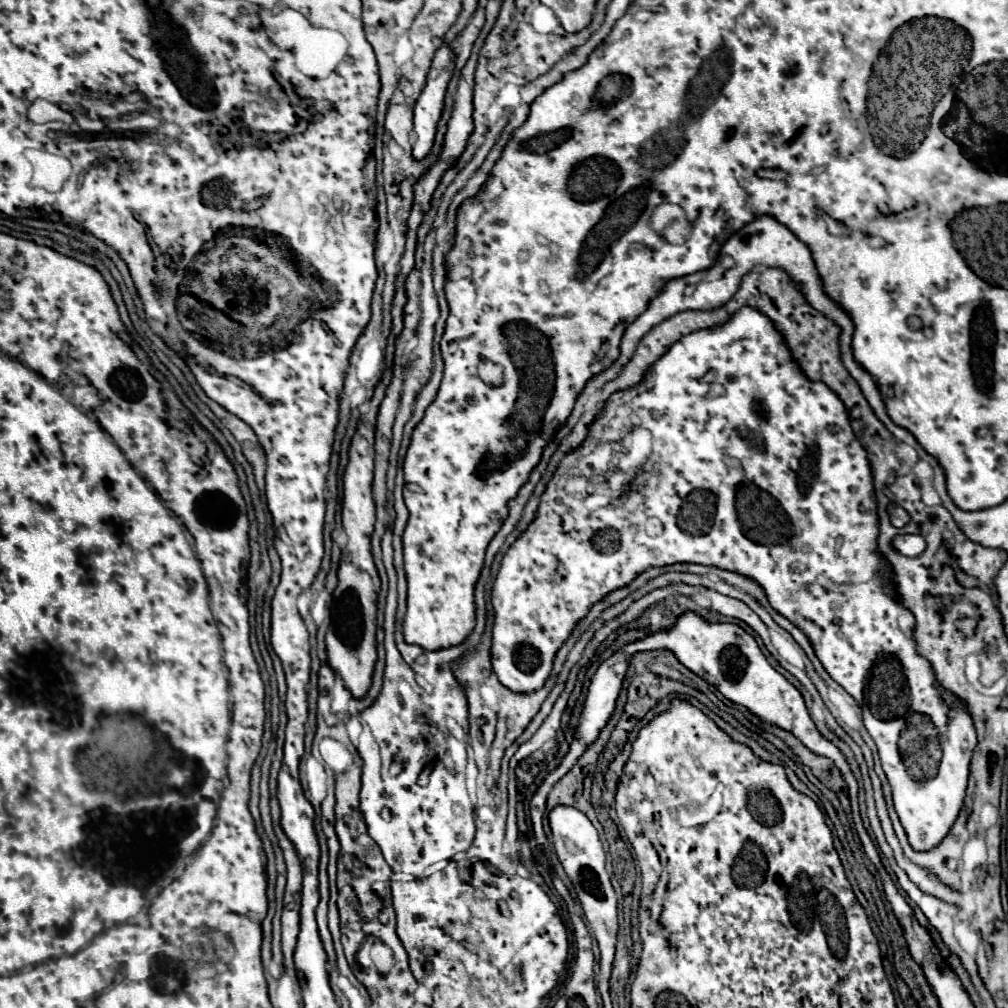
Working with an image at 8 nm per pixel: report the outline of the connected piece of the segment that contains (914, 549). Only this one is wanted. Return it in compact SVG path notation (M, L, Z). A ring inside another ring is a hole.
M902 535L902 537L896 537L894 545L898 545L906 557L918 557L926 549L926 541L924 541L922 535Z

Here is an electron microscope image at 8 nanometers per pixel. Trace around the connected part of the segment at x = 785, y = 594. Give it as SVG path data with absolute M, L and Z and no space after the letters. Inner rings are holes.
M742 307L742 309L738 309L734 315L730 315L730 319L728 321L724 321L722 325L716 325L716 327L710 327L710 329L698 329L698 331L694 331L694 333L688 333L688 335L684 335L682 339L678 339L648 371L646 371L646 375L644 375L644 379L640 381L640 385L636 385L635 387L632 387L632 389L626 389L624 391L618 391L615 392L610 396L610 398L607 400L610 401L610 405L612 407L608 407L606 411L604 411L604 415L606 415L606 419L610 419L610 421L606 421L604 423L604 427L602 427L602 423L598 421L598 433L600 433L600 439L598 439L598 443L594 445L594 449L590 449L590 451L586 451L586 455L582 453L582 455L578 455L578 451L576 449L569 452L563 459L566 459L568 455L570 455L570 463L574 461L574 459L580 459L578 461L578 477L576 477L576 487L578 487L578 492L580 494L584 493L585 486L586 486L586 476L588 473L585 473L588 471L590 466L593 466L599 470L604 471L605 468L607 469L608 465L606 464L608 461L606 459L612 459L613 454L615 453L621 453L623 450L623 446L621 445L622 439L624 438L624 435L627 434L627 432L631 431L633 428L632 419L640 419L640 421L648 421L650 420L650 423L646 423L646 427L652 431L652 441L654 441L654 445L652 445L652 457L648 459L648 463L644 465L644 473L648 473L648 481L646 483L642 483L642 485L634 485L632 487L632 491L630 493L626 493L624 497L620 497L616 503L610 503L610 505L606 505L604 509L598 509L598 511L586 511L586 507L580 507L580 501L578 501L577 497L574 497L568 489L564 489L564 485L562 487L556 487L556 479L562 479L562 483L564 483L564 479L568 479L564 473L556 473L556 475L553 475L551 480L549 481L548 485L546 485L546 491L542 493L542 497L540 497L540 505L538 505L538 511L536 511L536 517L532 519L532 523L528 525L528 529L524 531L524 533L520 533L518 535L518 539L510 545L510 549L504 553L504 557L502 557L502 563L500 563L500 571L498 571L498 575L496 575L496 581L494 581L494 585L492 585L492 595L490 595L490 601L492 601L492 607L494 607L494 625L492 625L492 645L490 645L490 663L492 663L492 669L494 669L494 673L496 673L496 677L500 679L500 683L502 685L508 685L508 689L512 689L512 691L520 691L520 693L530 693L532 689L540 689L540 685L544 685L544 681L548 679L548 675L550 675L550 671L552 671L552 659L554 659L554 655L556 655L556 651L562 647L562 643L570 637L570 633L572 633L572 629L574 629L574 625L576 625L576 621L578 619L582 619L586 613L588 613L588 609L590 609L590 605L592 603L596 603L596 601L600 601L606 593L610 593L610 591L614 591L614 589L618 589L618 587L624 587L624 585L628 585L640 571L644 571L646 567L662 567L662 565L670 565L670 563L702 563L702 565L714 565L714 567L720 567L720 569L728 569L728 571L736 571L736 573L740 573L740 575L746 575L746 577L752 577L754 581L758 581L762 587L764 587L764 591L766 591L766 595L768 595L768 601L772 603L772 607L778 611L778 613L782 613L784 617L788 617L796 627L800 627L800 629L804 629L804 633L808 635L808 639L812 641L812 647L814 647L814 651L816 651L816 655L820 657L820 661L822 661L822 665L826 667L826 671L830 673L830 677L836 681L836 683L840 683L854 699L856 699L856 703L862 707L862 711L864 711L864 725L866 725L866 729L868 729L868 733L870 733L870 737L874 739L874 743L878 745L878 753L880 753L880 761L882 761L882 767L884 767L884 773L886 773L886 777L888 777L888 781L890 781L890 785L892 785L892 795L894 795L894 807L896 807L896 813L898 813L898 817L900 817L900 821L902 821L902 825L904 825L904 829L906 829L906 835L908 835L908 841L910 841L910 845L916 849L916 851L926 851L926 849L932 849L932 847L936 847L942 839L944 839L944 835L948 833L948 829L954 825L954 821L956 821L956 817L958 817L958 813L960 813L960 809L962 809L962 801L964 801L964 791L966 791L966 781L968 781L968 771L970 771L970 757L972 757L972 751L974 751L974 747L976 747L976 729L974 729L974 723L972 723L972 717L970 717L970 713L968 713L968 707L966 707L966 703L960 699L960 697L956 697L954 693L950 693L950 691L946 691L946 689L942 689L940 685L938 685L938 681L936 681L936 677L934 677L934 669L932 669L932 665L930 665L930 661L926 659L926 657L922 657L918 651L916 651L916 641L914 641L914 625L916 625L916 619L914 619L914 615L904 607L904 605L900 605L900 597L898 597L898 591L896 591L896 583L892 581L892 573L890 573L890 569L888 569L888 565L882 561L882 555L876 551L878 549L878 533L880 533L880 529L878 529L878 501L876 501L876 493L874 493L874 483L872 483L872 467L870 467L870 463L868 463L868 457L866 457L866 449L864 449L864 445L860 443L860 439L854 435L854 431L852 431L852 425L850 425L850 417L848 417L848 411L846 411L846 407L844 407L844 403L842 403L842 399L826 385L826 383L820 383L820 381L810 381L806 375L804 375L804 371L800 369L800 363L792 357L792 353L790 353L790 349L788 349L788 345L786 345L786 341L784 341L784 337L782 337L782 333L776 329L776 325L774 325L774 321L766 315L766 313L762 313L760 309L756 309L756 307ZM712 383L722 383L724 385L724 395L720 395L720 397L708 397L708 387L712 385ZM740 431L744 431L744 435L748 435L748 431L750 433L756 433L756 437L760 437L762 441L764 441L764 449L760 449L760 447L752 447L742 435L740 435ZM650 517L656 517L658 519L658 523L660 523L660 527L656 529L656 527L652 527L650 523L648 523L648 519ZM914 711L922 711L922 713L926 713L930 719L932 719L932 723L940 729L940 737L942 737L942 753L944 753L944 757L942 757L942 761L940 761L940 769L938 769L938 775L934 777L934 779L928 779L928 781L916 781L910 773L908 773L908 767L904 765L904 761L902 761L902 757L900 757L900 753L898 753L898 749L896 749L896 737L900 735L900 729L904 727L904 721L906 721L906 717L908 715L912 715Z

